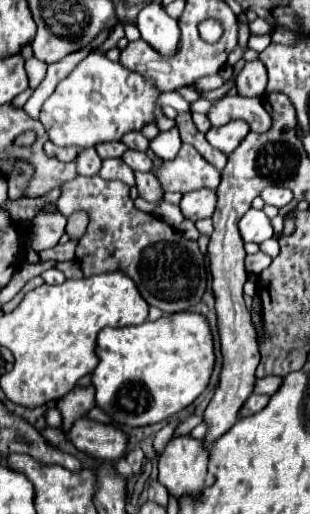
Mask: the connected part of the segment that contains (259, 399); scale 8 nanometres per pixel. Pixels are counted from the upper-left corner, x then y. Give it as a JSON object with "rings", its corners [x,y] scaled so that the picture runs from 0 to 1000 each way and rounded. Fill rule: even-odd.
{"rings":[[[806,768],[800,772],[800,780],[781,788],[781,796],[774,796],[774,807],[781,811],[800,811],[800,807],[819,807],[819,804],[832,804],[839,796],[852,796],[858,792],[858,784],[865,784],[865,768]]]}

